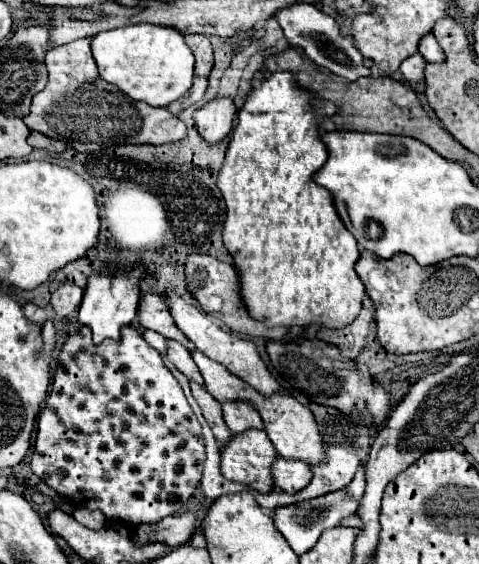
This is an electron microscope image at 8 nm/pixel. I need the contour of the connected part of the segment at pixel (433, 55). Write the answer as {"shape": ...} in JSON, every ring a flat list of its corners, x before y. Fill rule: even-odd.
{"shape":[[432,35,430,37,422,37,422,41,418,45,418,51,428,63,442,63,444,61,444,51,440,49,438,41]]}

